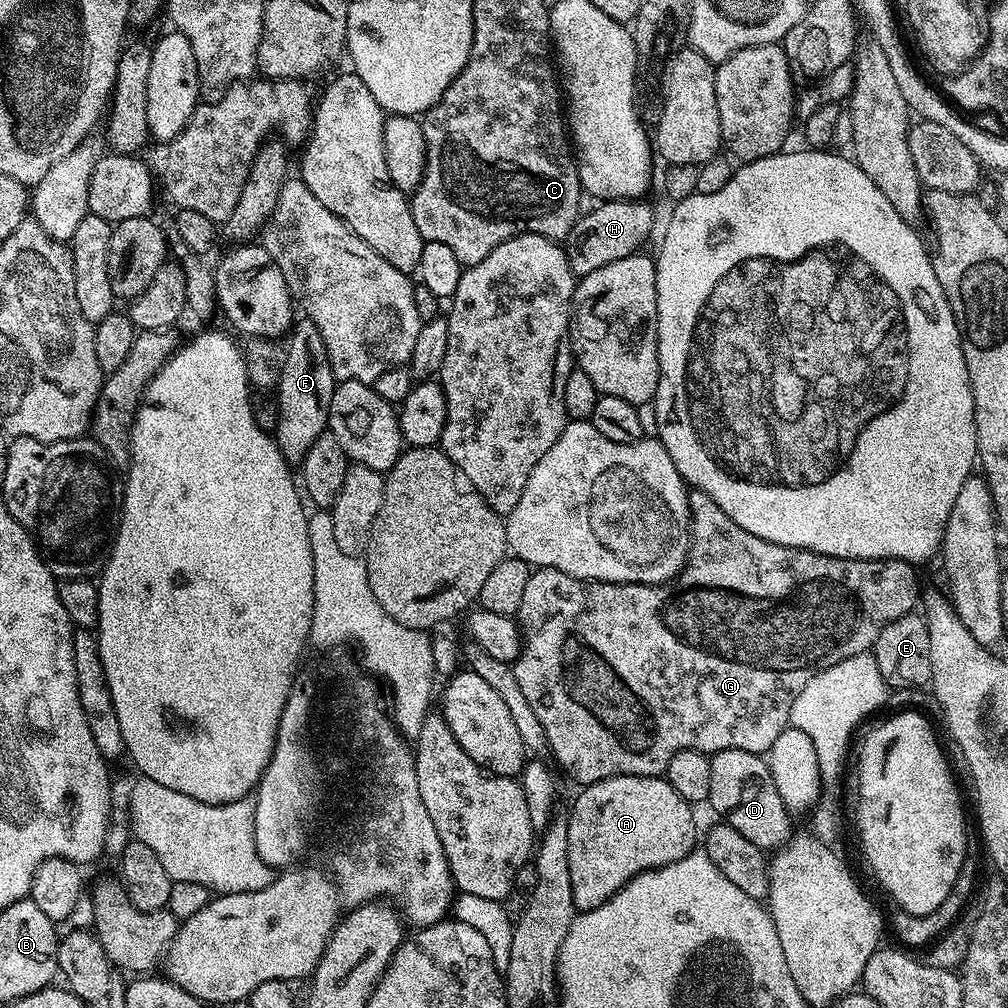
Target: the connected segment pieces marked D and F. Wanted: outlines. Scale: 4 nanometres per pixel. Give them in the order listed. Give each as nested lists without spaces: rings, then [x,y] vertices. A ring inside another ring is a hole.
[[[722,750],[710,756],[710,794],[707,803],[716,812],[728,812],[726,822],[738,834],[750,838],[754,846],[765,850],[784,847],[794,835],[793,813],[782,802],[774,786],[772,770],[761,753],[750,750]]]
[[[300,318],[292,328],[292,337],[286,340],[286,347],[286,366],[282,366],[280,383],[274,389],[278,406],[274,439],[289,465],[300,466],[314,440],[328,427],[330,398],[338,381],[332,373],[322,334],[318,334],[318,326],[314,326],[314,322]]]

